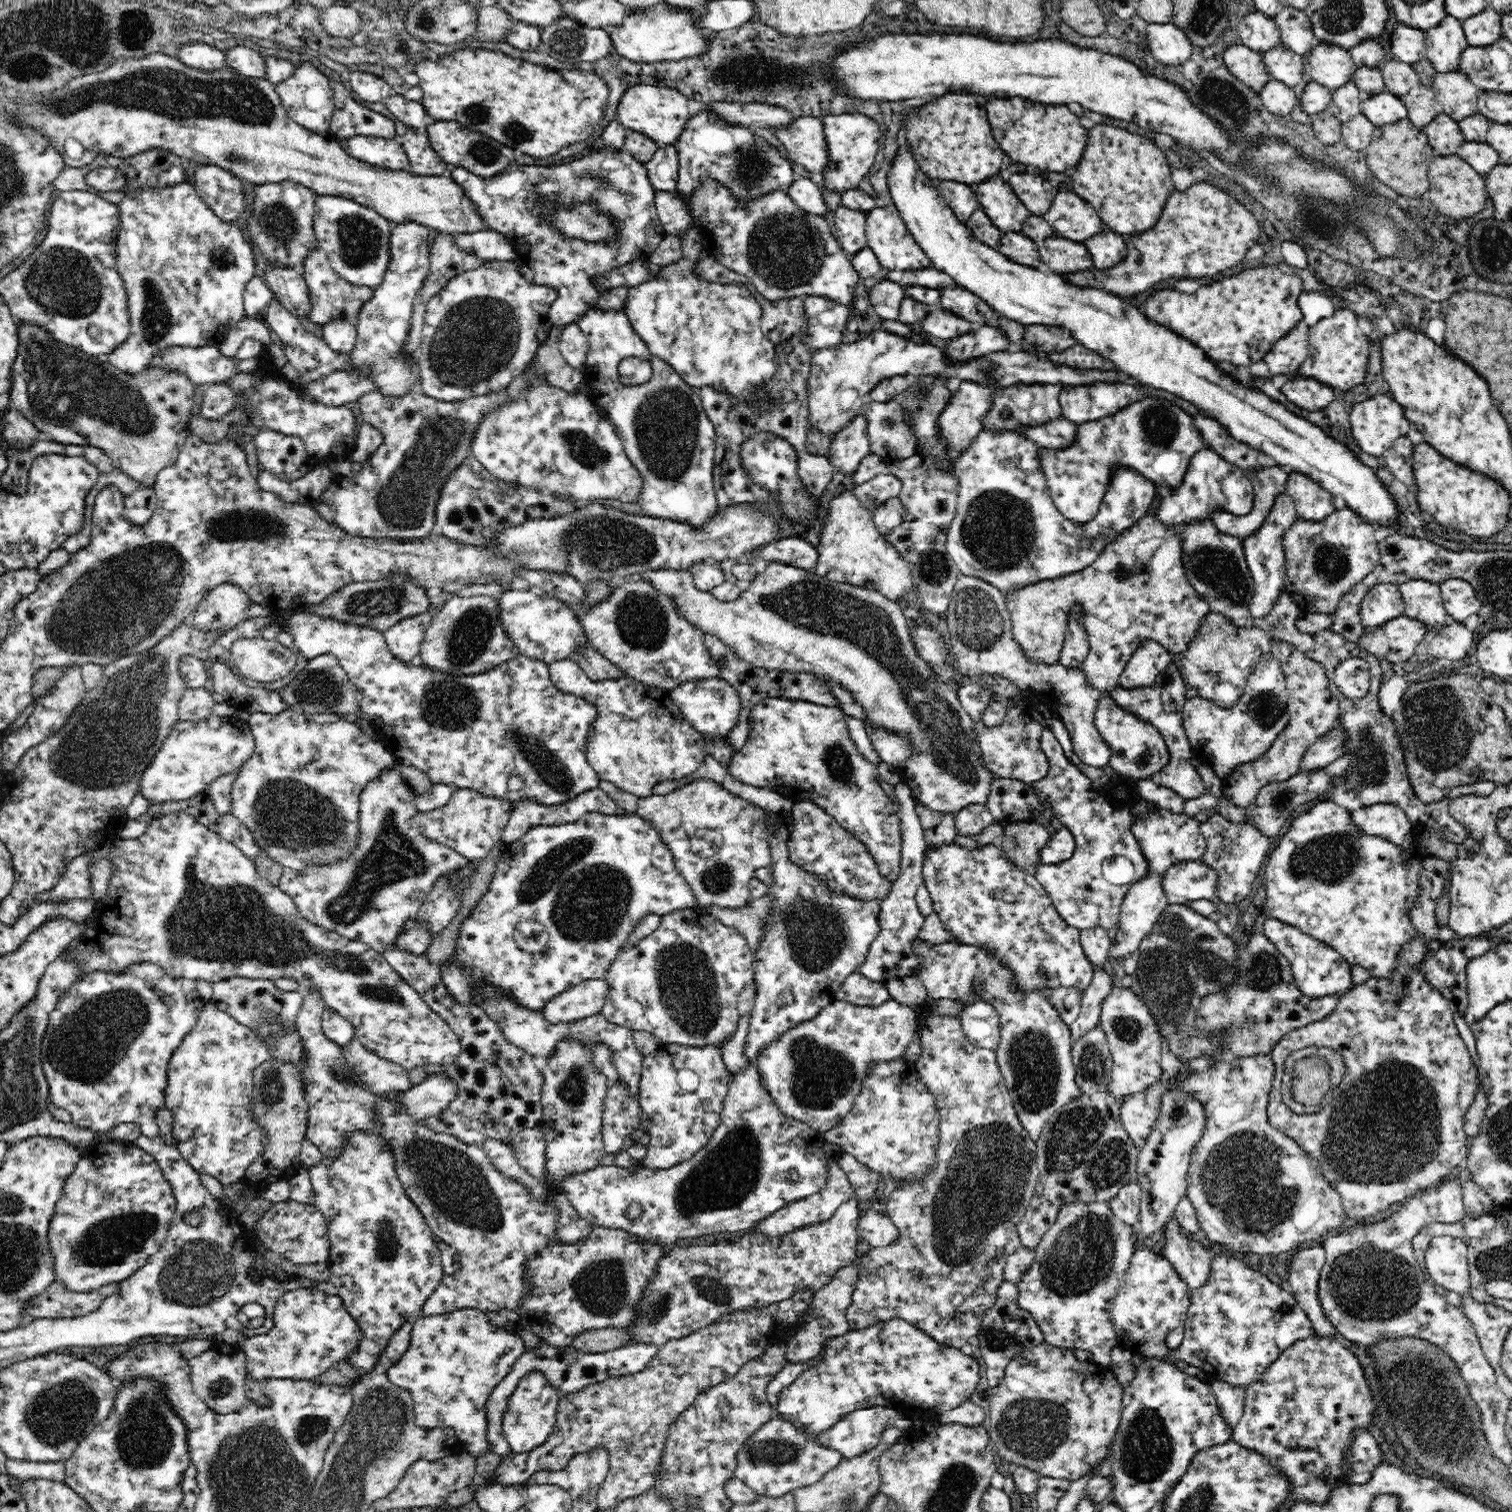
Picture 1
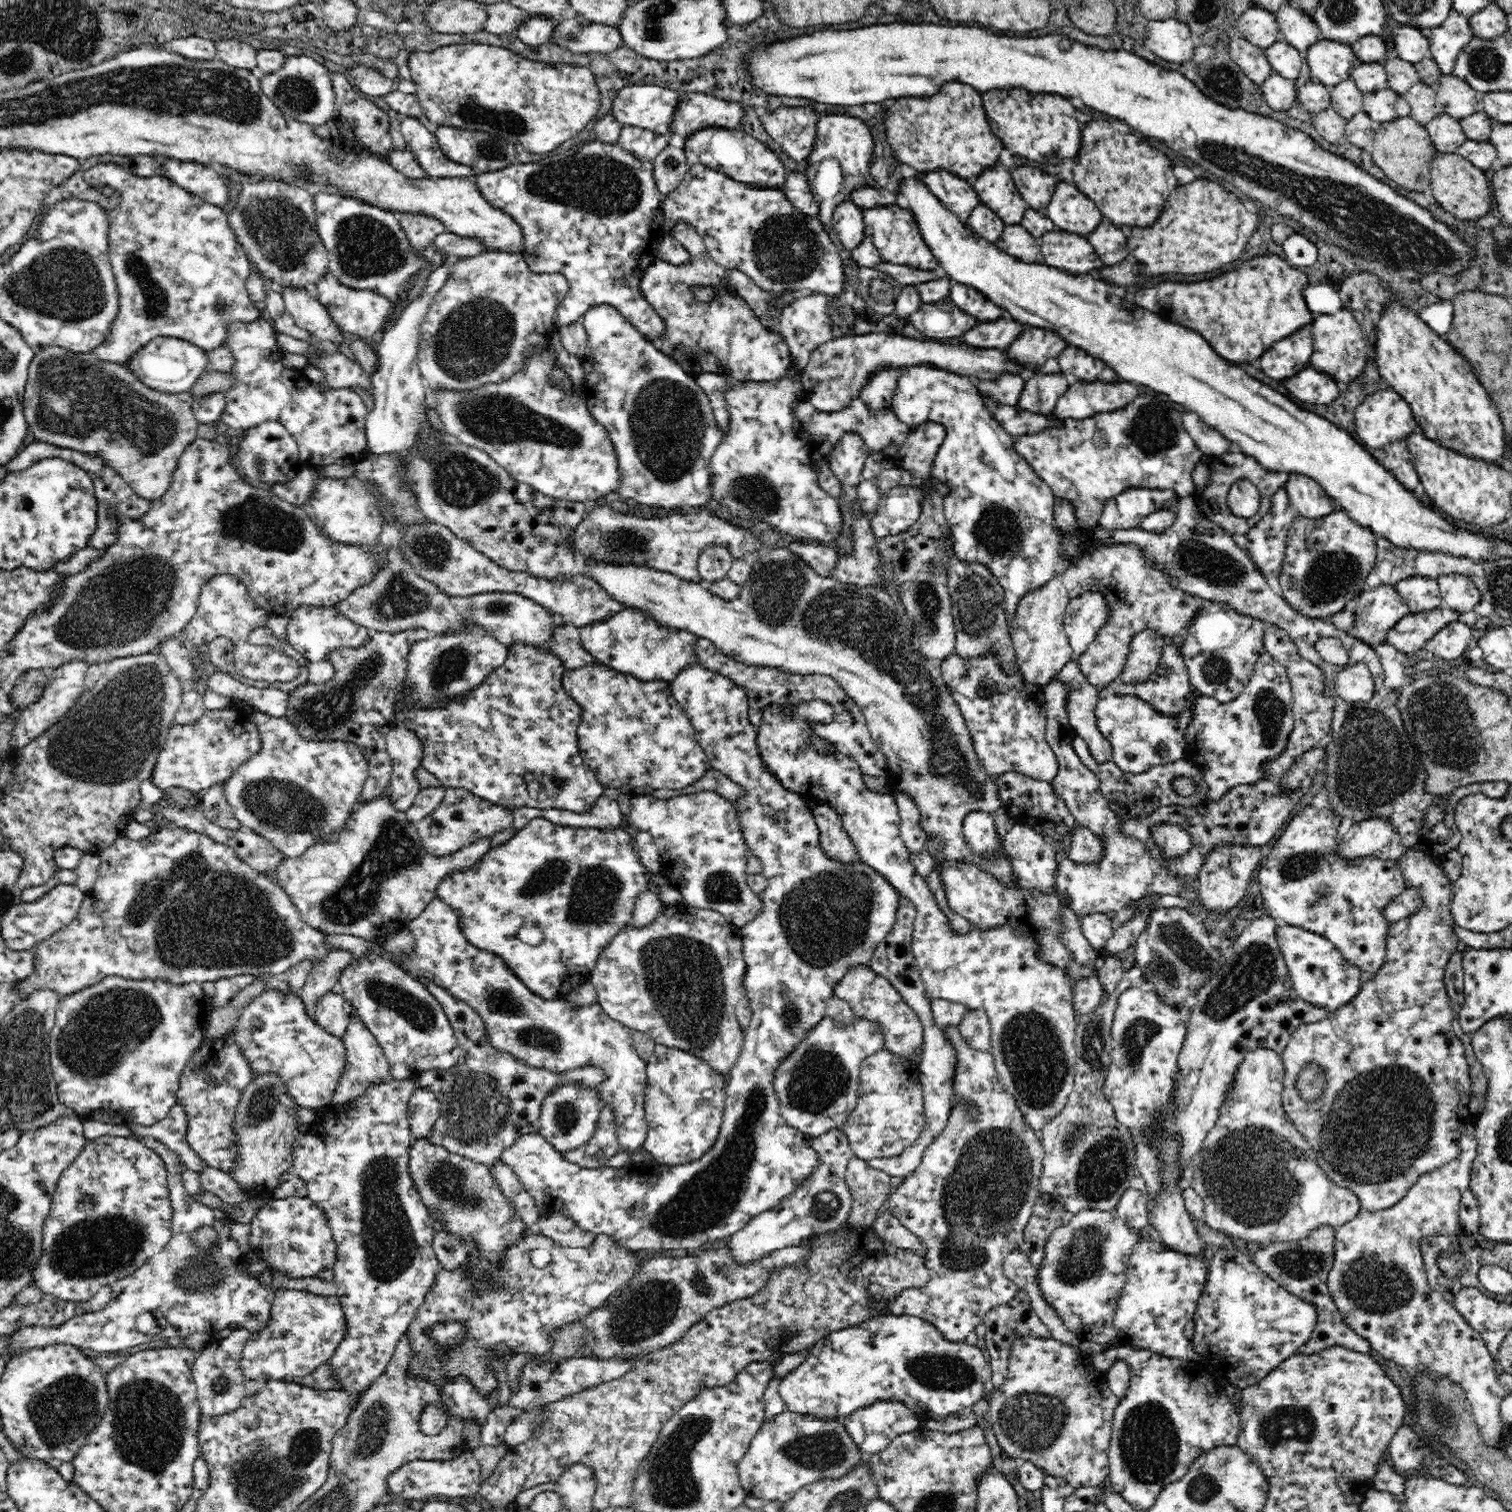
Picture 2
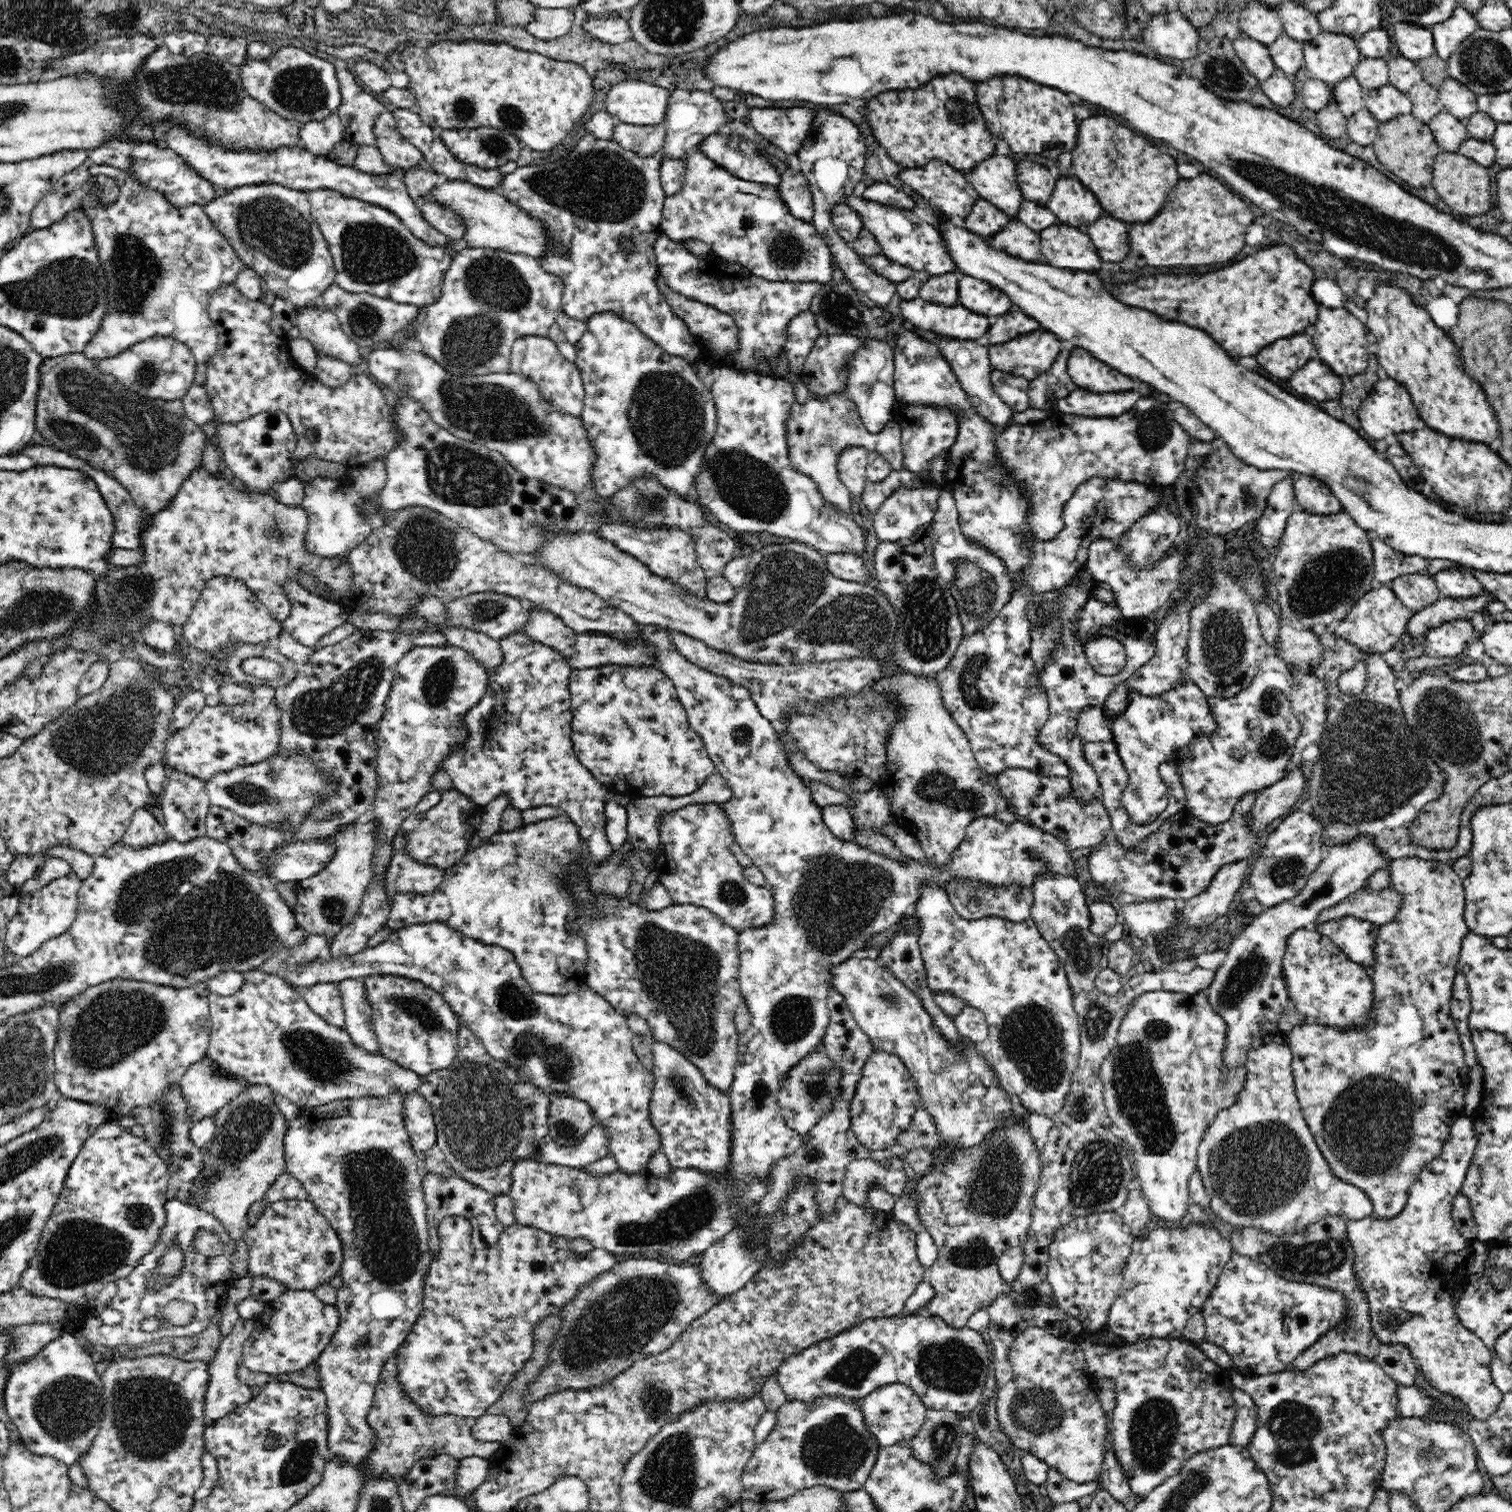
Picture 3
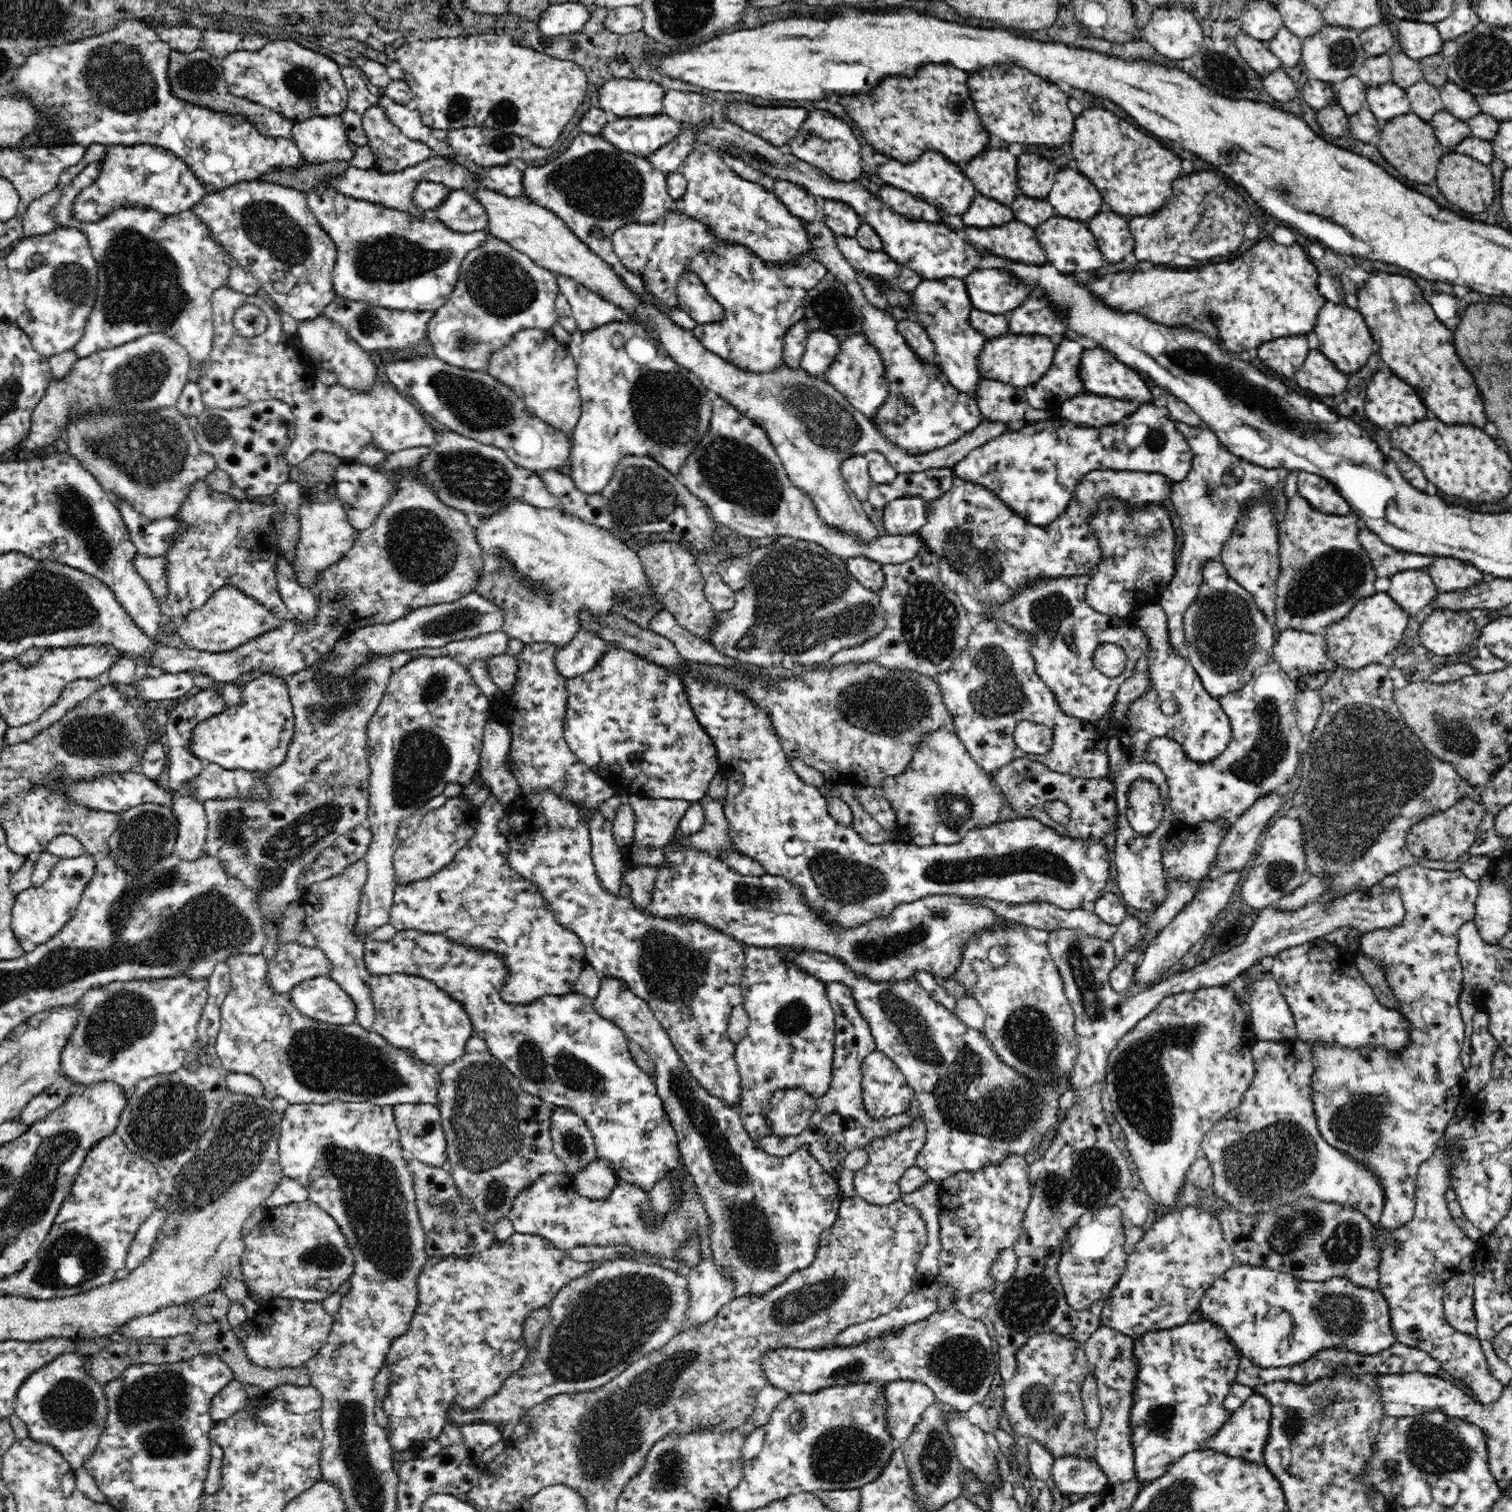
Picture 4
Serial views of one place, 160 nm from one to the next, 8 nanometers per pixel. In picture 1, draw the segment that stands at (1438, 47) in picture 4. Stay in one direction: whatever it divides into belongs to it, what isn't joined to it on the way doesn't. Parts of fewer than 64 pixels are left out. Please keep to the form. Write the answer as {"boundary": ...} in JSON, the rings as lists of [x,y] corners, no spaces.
{"boundary":[[[1397,23],[1389,38],[1390,50],[1398,61],[1413,65],[1426,58],[1425,31]]]}

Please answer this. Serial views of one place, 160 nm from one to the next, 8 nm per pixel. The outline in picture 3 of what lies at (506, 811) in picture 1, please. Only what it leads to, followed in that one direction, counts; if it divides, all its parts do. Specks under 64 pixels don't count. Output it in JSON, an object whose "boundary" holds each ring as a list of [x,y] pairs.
{"boundary":[[[455,788],[442,791],[440,802],[423,814],[416,829],[406,834],[407,853],[418,862],[434,865],[439,869],[450,868],[471,850],[469,840],[481,825],[482,808]]]}

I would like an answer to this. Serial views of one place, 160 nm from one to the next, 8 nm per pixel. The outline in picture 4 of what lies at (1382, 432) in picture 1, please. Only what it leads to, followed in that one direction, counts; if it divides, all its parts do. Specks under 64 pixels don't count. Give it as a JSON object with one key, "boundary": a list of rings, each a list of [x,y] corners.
{"boundary":[[[1388,367],[1380,369],[1368,383],[1364,412],[1366,417],[1370,418],[1370,422],[1374,422],[1380,429],[1388,430],[1397,426],[1410,426],[1430,416],[1425,403],[1422,402],[1413,386],[1407,385],[1406,382],[1395,376]]]}

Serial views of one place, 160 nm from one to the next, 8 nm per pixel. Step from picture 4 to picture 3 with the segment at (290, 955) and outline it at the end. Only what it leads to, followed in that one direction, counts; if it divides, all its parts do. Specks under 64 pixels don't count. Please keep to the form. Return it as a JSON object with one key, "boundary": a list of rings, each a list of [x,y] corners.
{"boundary":[[[444,921],[399,929],[391,934],[390,940],[350,956],[297,963],[288,973],[287,980],[292,986],[301,989],[324,982],[339,983],[347,978],[364,979],[374,974],[390,974],[423,982],[445,998],[450,1008],[482,1041],[490,1057],[506,1063],[508,1068],[518,1070],[523,1078],[544,1093],[587,1101],[595,1123],[606,1129],[609,1154],[615,1158],[619,1170],[642,1173],[647,1168],[650,1156],[660,1150],[661,1135],[653,1127],[649,1116],[654,1076],[640,1063],[633,1050],[632,1039],[636,1034],[628,1026],[627,1017],[614,1009],[602,995],[586,987],[566,995],[534,992],[509,950],[467,937]]]}

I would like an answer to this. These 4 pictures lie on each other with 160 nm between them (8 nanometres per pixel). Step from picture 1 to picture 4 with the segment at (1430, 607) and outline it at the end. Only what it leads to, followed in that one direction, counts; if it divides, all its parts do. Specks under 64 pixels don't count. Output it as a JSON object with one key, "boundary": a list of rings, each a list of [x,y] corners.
{"boundary":[[[1406,570],[1389,578],[1388,595],[1410,616],[1418,614],[1437,598],[1437,587],[1427,571]]]}

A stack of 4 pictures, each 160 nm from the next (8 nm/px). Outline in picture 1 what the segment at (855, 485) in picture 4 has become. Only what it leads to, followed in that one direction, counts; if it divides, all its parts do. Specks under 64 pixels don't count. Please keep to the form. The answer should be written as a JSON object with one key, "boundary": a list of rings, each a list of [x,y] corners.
{"boundary":[[[855,416],[833,438],[829,448],[829,461],[833,470],[852,474],[860,461],[871,453],[868,438],[867,420],[864,416]]]}

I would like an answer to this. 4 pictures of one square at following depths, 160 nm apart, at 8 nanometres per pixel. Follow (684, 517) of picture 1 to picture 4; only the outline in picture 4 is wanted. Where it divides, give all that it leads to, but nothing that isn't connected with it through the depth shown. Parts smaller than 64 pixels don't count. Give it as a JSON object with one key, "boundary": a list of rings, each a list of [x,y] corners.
{"boundary":[[[614,321],[586,332],[578,330],[571,334],[568,347],[577,366],[577,383],[582,399],[568,462],[569,475],[578,490],[598,494],[611,481],[615,467],[625,455],[653,458],[680,479],[680,468],[710,428],[712,393],[694,373],[664,352],[656,337],[648,334],[637,322]]]}

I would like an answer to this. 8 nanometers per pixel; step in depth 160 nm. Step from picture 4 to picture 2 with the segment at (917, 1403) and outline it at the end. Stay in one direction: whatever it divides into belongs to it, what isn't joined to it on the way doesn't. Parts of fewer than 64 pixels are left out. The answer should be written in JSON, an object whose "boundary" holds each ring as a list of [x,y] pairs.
{"boundary":[[[892,1399],[878,1400],[871,1403],[870,1406],[855,1410],[852,1414],[843,1418],[842,1421],[845,1423],[850,1437],[857,1443],[865,1457],[884,1450],[896,1437],[920,1427],[916,1413],[907,1407],[905,1403]]]}

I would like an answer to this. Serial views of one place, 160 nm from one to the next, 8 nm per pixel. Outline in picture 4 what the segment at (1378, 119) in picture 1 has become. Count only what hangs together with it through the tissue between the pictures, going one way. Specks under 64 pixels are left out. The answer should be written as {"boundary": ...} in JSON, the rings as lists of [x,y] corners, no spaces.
{"boundary":[[[1394,82],[1369,88],[1366,92],[1366,99],[1366,104],[1376,119],[1390,121],[1392,118],[1411,112],[1411,105],[1405,90]]]}

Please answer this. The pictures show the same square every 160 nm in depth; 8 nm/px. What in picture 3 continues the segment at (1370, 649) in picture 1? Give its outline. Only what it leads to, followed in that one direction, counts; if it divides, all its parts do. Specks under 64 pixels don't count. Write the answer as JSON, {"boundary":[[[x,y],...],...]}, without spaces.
{"boundary":[[[1486,592],[1487,596],[1476,595],[1474,598],[1452,599],[1440,598],[1435,604],[1414,613],[1406,625],[1406,633],[1412,639],[1423,640],[1426,631],[1434,627],[1442,626],[1442,623],[1464,619],[1469,612],[1483,612],[1488,602],[1492,602],[1493,596]]]}

